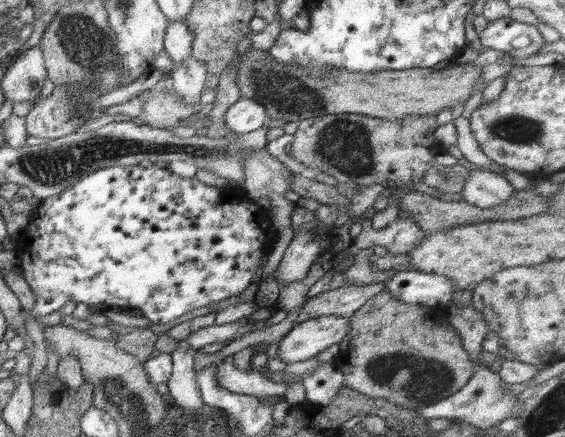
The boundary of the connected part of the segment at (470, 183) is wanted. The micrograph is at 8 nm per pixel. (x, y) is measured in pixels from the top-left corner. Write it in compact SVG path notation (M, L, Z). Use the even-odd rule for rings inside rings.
M473 167L464 181L461 194L468 204L490 209L501 205L515 192L516 190L503 174Z

